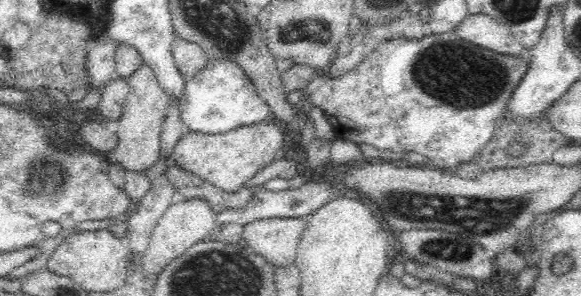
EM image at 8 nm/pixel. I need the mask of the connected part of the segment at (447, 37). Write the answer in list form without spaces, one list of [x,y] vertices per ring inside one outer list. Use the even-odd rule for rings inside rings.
[[[449,31],[443,34],[430,34],[421,39],[394,39],[379,44],[379,47],[369,57],[361,61],[359,66],[355,66],[353,70],[345,72],[339,78],[331,78],[325,74],[317,74],[316,68],[307,66],[306,64],[293,65],[290,69],[282,73],[283,88],[289,93],[292,90],[304,89],[305,95],[303,99],[309,109],[311,107],[320,108],[327,121],[331,124],[333,131],[335,131],[336,138],[339,140],[350,140],[357,144],[366,144],[373,148],[380,148],[381,150],[390,150],[391,152],[408,153],[418,152],[429,158],[429,166],[439,169],[452,170],[460,164],[472,162],[476,160],[476,155],[480,150],[493,138],[495,134],[495,122],[499,117],[503,117],[506,104],[515,90],[515,86],[521,82],[521,78],[525,76],[525,70],[529,68],[529,59],[527,55],[510,56],[500,53],[492,52],[485,48],[471,44],[465,40],[459,39],[454,31]]]

